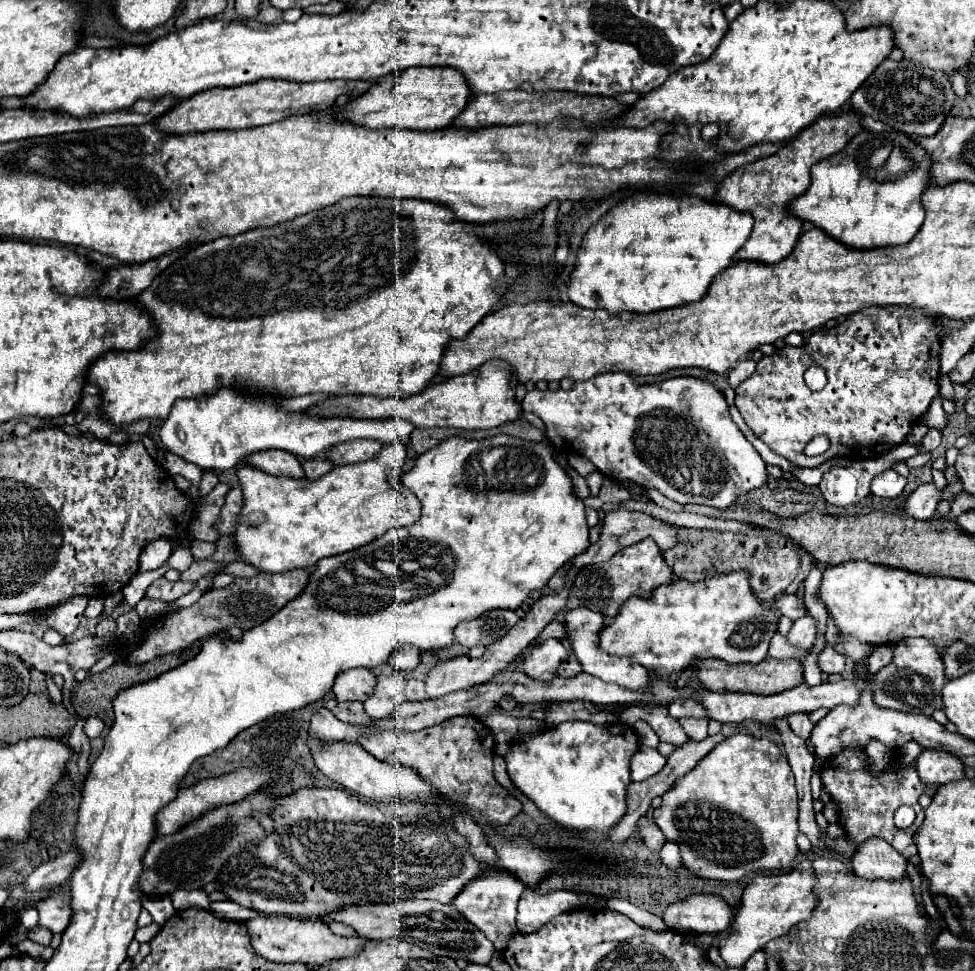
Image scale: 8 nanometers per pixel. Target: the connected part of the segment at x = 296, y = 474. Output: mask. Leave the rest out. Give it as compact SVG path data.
M267 450L267 452L257 452L253 456L247 456L247 464L257 466L259 470L267 474L277 474L277 476L289 476L289 478L303 478L301 464L299 460L285 452L285 450Z

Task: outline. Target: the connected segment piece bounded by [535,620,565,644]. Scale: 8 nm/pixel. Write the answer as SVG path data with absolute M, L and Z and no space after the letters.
M553 620L543 632L541 632L541 636L537 638L537 642L535 644L539 644L539 642L543 642L545 638L565 638L565 628L563 628L563 624L561 622L557 622L557 620Z

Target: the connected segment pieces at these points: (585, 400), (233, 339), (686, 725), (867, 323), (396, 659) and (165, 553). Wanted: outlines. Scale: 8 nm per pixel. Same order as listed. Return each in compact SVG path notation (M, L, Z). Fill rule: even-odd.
M603 372L599 376L593 376L591 380L575 382L575 386L569 392L565 392L565 390L531 390L531 392L525 394L521 406L523 406L525 412L537 414L545 422L545 434L557 450L567 452L567 454L581 454L581 456L589 458L603 476L609 476L613 480L629 480L629 482L635 482L639 486L653 486L661 494L665 494L667 498L671 498L679 504L705 504L705 506L725 510L735 502L737 496L747 494L749 490L761 488L767 480L765 462L759 456L759 452L747 442L743 432L737 428L737 424L733 422L733 418L729 414L729 406L725 402L725 396L713 384L703 382L699 378L683 376L683 378L669 378L669 380L655 382L655 384L637 384L635 380L631 380L631 376L627 372Z
M343 198L341 202L325 208L325 210L317 210L317 212L309 212L305 216L299 216L295 220L289 220L281 226L275 226L275 228L263 228L263 230L251 230L251 232L245 232L241 236L233 236L233 238L217 238L213 244L201 244L193 250L189 250L187 254L183 254L177 262L173 262L167 270L163 270L157 280L153 280L153 284L141 292L141 298L139 304L153 316L157 328L159 328L159 338L153 338L151 342L147 342L141 350L137 352L107 352L103 354L89 370L89 382L97 384L97 388L101 390L101 396L103 396L103 416L115 424L129 424L133 420L141 420L141 418L167 418L169 412L171 412L171 406L175 400L179 398L201 398L201 396L211 396L215 394L221 386L241 386L243 390L247 392L263 392L263 394L269 394L269 396L285 396L289 392L289 396L303 396L303 394L313 394L313 392L327 392L327 394L373 394L373 396L409 396L409 394L419 394L423 392L431 380L437 376L439 368L441 368L441 358L443 358L443 352L449 344L449 340L453 338L465 338L467 332L481 320L489 314L489 310L495 306L495 302L499 300L499 292L503 288L503 280L505 280L505 264L503 260L493 252L493 248L481 240L477 234L469 232L463 228L463 220L457 220L457 216L449 210L449 208L443 208L441 204L435 204L435 202L425 202L425 200L395 200L395 198Z
M681 718L679 724L687 732L691 740L705 740L707 738L707 722L705 718Z
M881 306L881 308L863 308L861 312L849 316L843 324L835 326L835 328L819 328L811 334L811 338L799 346L799 348L793 348L793 346L783 346L781 350L773 352L771 356L763 356L759 362L757 362L757 368L753 372L753 376L749 380L745 380L737 390L735 390L735 406L739 410L739 414L743 416L745 424L753 430L753 434L757 438L761 438L773 452L777 452L779 456L787 458L791 464L799 466L799 468L815 468L815 466L821 466L825 460L831 460L835 456L843 456L843 458L849 458L849 460L865 460L865 458L873 458L873 456L879 456L879 454L885 454L889 450L893 450L895 446L903 444L907 434L911 432L911 428L915 424L921 422L923 414L927 412L931 400L939 394L939 338L943 336L943 326L939 322L939 314L935 312L929 312L929 310L923 310L923 308L889 308L889 306ZM811 364L821 364L823 370L827 372L827 386L819 392L813 392L807 388L805 380L803 380L803 374L805 370L811 366ZM817 434L825 434L829 440L831 440L831 446L825 454L821 456L805 456L805 446L807 442L817 436Z
M399 646L391 654L391 664L395 670L413 670L419 664L419 650L413 646Z
M157 540L155 544L147 546L145 552L141 554L139 570L141 570L141 572L147 572L147 570L157 570L157 568L161 568L163 564L167 564L171 552L173 552L173 546L171 546L169 540Z

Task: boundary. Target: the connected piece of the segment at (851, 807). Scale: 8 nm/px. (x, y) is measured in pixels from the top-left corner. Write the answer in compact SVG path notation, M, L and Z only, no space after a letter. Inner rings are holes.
M847 748L839 756L825 760L825 764L821 766L821 780L823 780L823 786L831 792L831 798L839 804L839 820L845 828L849 842L859 846L865 840L879 836L879 838L887 840L907 860L917 854L917 846L913 844L913 834L917 832L917 828L923 822L923 808L919 804L919 796L921 794L933 796L937 788L925 788L925 784L921 784L917 772L915 772L915 766L901 768L897 754L895 754L893 766L883 776L873 778L867 772L867 756L865 756L863 748ZM903 804L911 806L917 812L913 826L909 826L907 830L901 830L893 824L893 814Z

